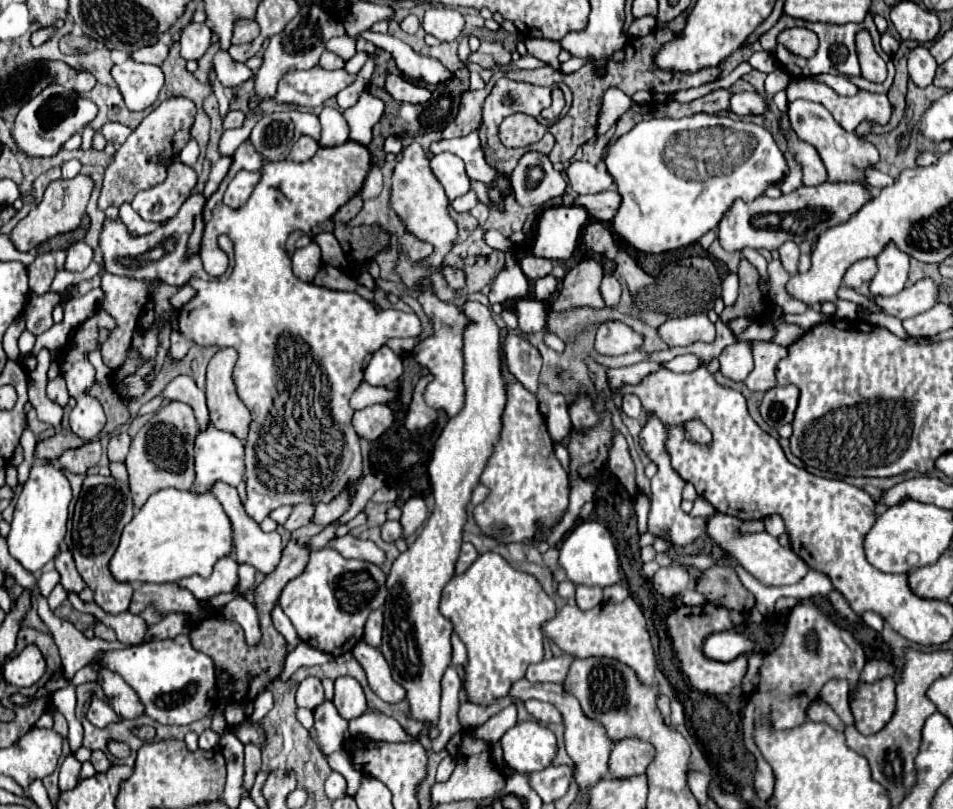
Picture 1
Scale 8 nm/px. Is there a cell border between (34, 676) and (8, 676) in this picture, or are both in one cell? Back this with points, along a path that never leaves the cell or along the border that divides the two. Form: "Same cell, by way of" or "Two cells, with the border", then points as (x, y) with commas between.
Same cell, by way of (32, 669)

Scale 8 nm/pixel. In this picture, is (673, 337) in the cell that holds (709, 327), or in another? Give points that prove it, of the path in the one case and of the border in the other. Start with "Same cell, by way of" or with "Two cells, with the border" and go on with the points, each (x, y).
Same cell, by way of (691, 327)

